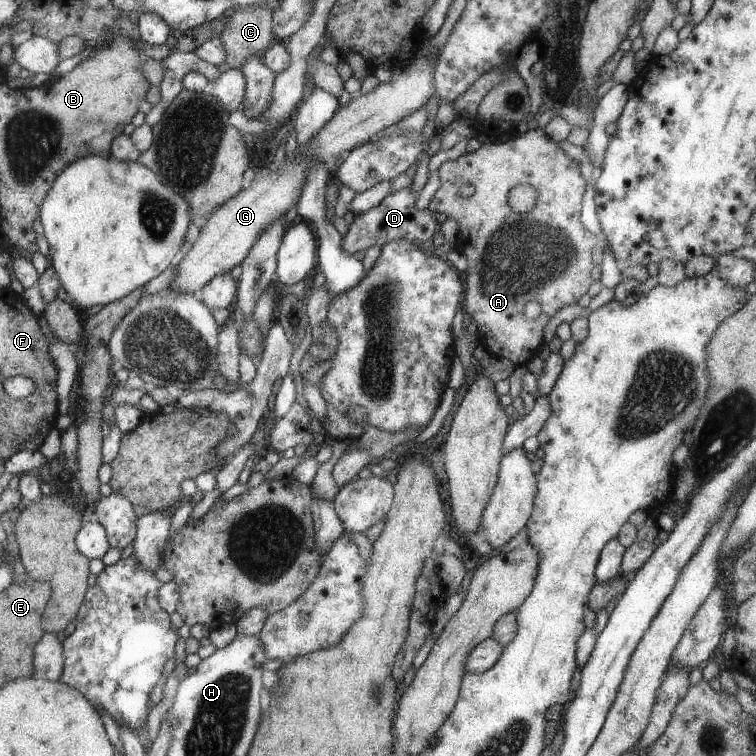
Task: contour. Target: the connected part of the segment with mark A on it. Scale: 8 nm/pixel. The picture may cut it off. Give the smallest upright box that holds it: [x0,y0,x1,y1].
[428,127,597,367]

